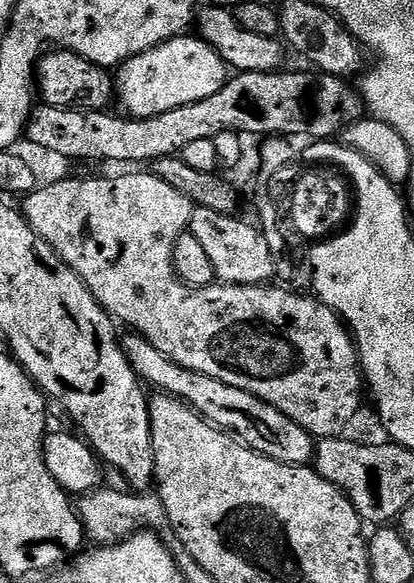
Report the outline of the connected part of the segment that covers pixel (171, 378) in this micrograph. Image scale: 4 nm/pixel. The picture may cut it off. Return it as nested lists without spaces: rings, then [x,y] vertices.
[[[131,332],[128,335],[127,339],[125,337],[122,339],[121,345],[140,383],[146,384],[152,391],[181,399],[186,406],[196,410],[212,426],[218,426],[219,429],[234,434],[236,438],[246,442],[252,450],[256,450],[267,458],[290,466],[305,466],[312,461],[316,443],[311,434],[305,432],[305,428],[301,428],[301,424],[289,420],[289,416],[285,416],[265,400],[241,388],[221,384],[221,380],[179,366],[176,362],[166,358],[157,348],[153,348],[153,344],[146,342],[140,334]]]

